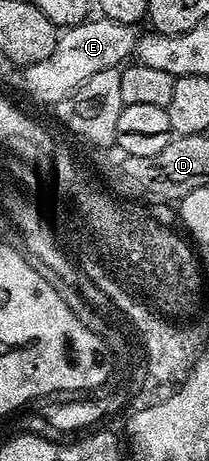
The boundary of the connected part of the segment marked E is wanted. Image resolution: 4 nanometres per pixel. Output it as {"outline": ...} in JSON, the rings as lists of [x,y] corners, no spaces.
{"outline":[[[99,16],[97,20],[87,19],[78,25],[69,26],[59,36],[56,51],[52,51],[48,59],[32,63],[21,70],[22,81],[26,84],[32,100],[50,107],[57,106],[58,102],[64,100],[72,91],[88,83],[92,75],[100,75],[100,71],[118,69],[127,60],[125,57],[135,52],[140,36],[135,26],[110,21],[104,16]]]}

